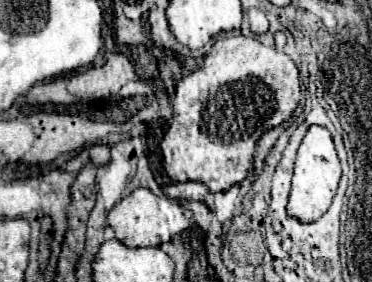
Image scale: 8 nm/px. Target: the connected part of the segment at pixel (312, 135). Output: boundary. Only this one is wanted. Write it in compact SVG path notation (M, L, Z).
M310 126L298 148L288 212L302 222L318 220L332 204L332 198L338 190L340 174L342 174L342 168L340 168L340 160L338 160L330 130L324 126Z

